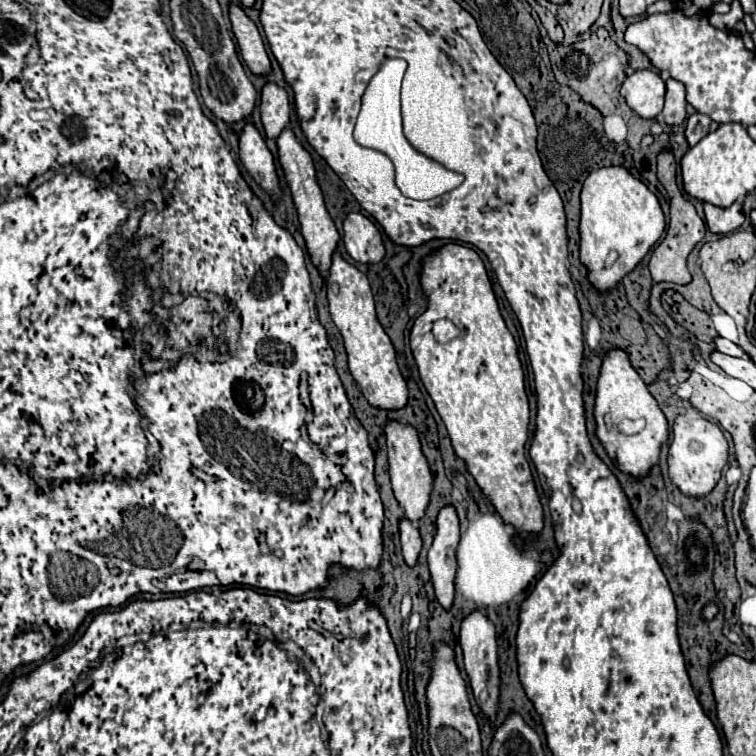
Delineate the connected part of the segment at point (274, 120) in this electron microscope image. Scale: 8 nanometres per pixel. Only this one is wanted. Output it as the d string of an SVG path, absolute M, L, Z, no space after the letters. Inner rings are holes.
M265 83L261 89L261 121L267 137L275 139L289 123L289 99L287 91L275 83Z

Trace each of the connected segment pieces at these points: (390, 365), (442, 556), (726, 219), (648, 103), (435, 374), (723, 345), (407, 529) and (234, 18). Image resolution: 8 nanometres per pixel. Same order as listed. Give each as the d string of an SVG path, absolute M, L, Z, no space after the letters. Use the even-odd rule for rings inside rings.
M337 251L327 275L327 301L333 323L343 335L345 349L349 355L349 371L357 381L361 393L373 407L401 409L407 403L407 383L397 367L395 349L377 321L375 301L365 273L347 263Z
M453 505L441 507L437 515L437 531L433 537L433 545L429 549L429 571L435 587L437 601L449 609L455 595L455 549L459 543L459 517Z
M735 201L731 207L723 209L723 207L705 203L705 219L707 219L707 227L711 233L717 233L717 235L733 233L745 221L743 205L739 201Z
M635 71L621 85L627 105L643 119L655 119L665 101L665 81L655 71Z
M449 243L425 257L421 269L421 285L429 297L429 307L423 315L417 317L411 329L411 351L415 363L419 367L421 381L435 401L435 407L449 431L451 443L455 447L457 457L467 463L469 473L475 477L477 485L491 499L499 515L505 523L511 523L517 533L523 531L541 531L543 529L543 509L539 503L539 495L535 491L535 483L530 470L528 458L525 455L527 443L527 427L529 427L529 405L525 395L525 377L517 353L517 343L505 321L499 313L497 299L493 295L487 271L479 255L465 245ZM437 319L453 321L463 335L441 345L433 339L431 327Z
M723 337L715 339L715 349L721 351L721 353L725 353L725 355L731 355L731 357L743 357L745 355L745 351L741 347L737 347L735 343L731 343L731 341L723 339Z
M403 517L399 521L399 535L401 535L401 549L403 549L403 557L407 565L415 565L417 555L421 551L421 535L419 529L413 521L409 521L407 517Z
M231 5L231 23L233 23L233 33L237 39L237 45L241 49L241 57L247 63L247 67L255 75L265 75L271 69L271 61L267 57L263 39L255 27L255 23L245 15L243 7Z

